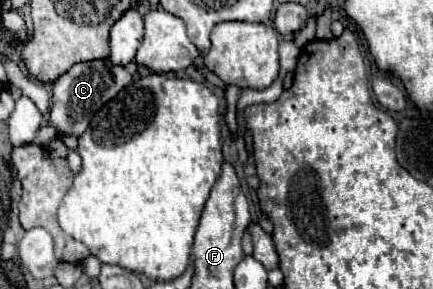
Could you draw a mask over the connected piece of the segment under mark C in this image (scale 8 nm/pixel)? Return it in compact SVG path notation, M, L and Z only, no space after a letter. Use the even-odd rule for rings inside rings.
M109 59L87 61L73 65L53 83L53 103L49 111L49 123L57 127L59 133L77 135L87 129L93 113L99 111L107 101L111 101L121 89L131 83L131 73L123 65L115 65Z

